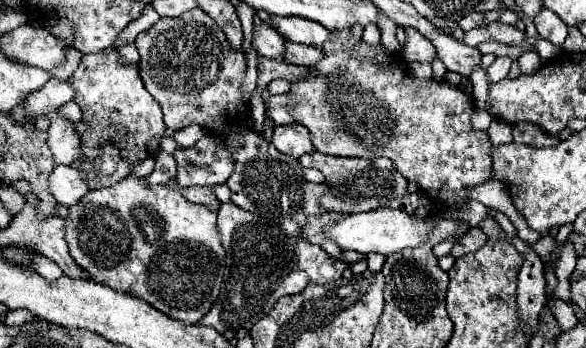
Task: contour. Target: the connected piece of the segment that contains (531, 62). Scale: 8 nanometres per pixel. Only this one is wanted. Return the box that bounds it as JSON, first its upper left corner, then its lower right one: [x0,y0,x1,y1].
[518,51,542,75]

